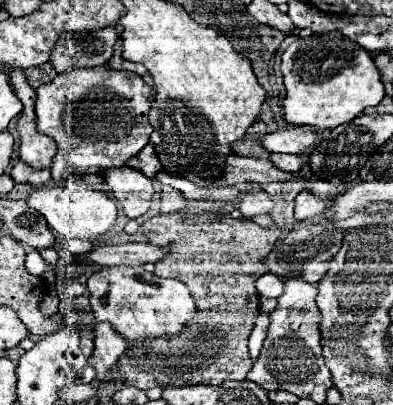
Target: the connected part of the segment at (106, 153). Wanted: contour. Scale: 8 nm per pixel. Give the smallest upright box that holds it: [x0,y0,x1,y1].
[36,66,154,182]

